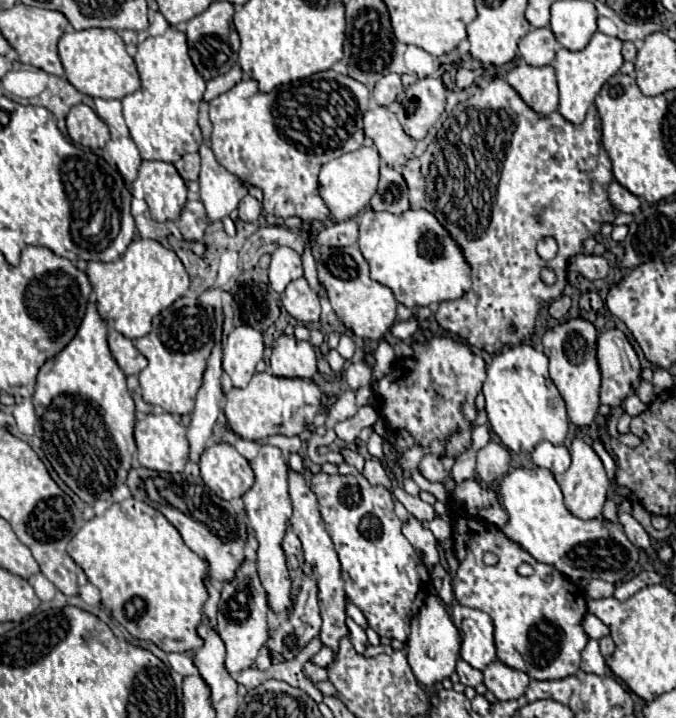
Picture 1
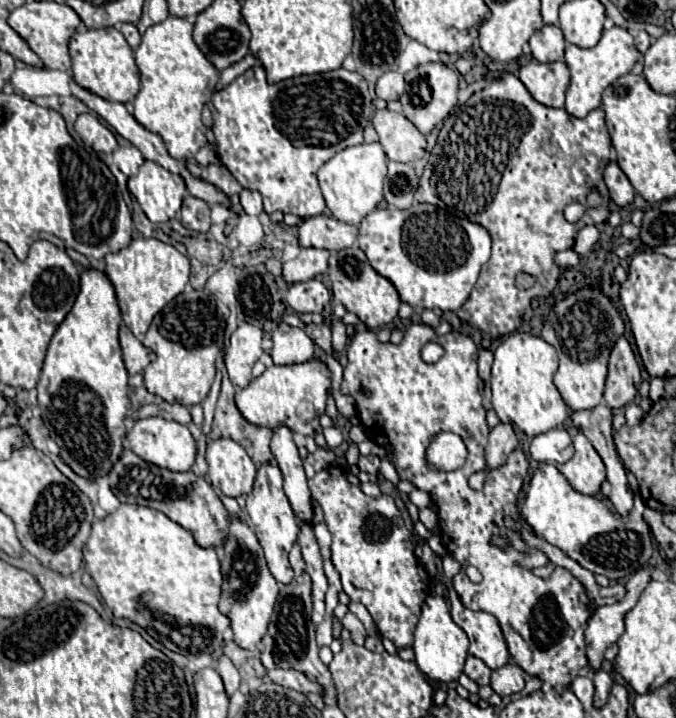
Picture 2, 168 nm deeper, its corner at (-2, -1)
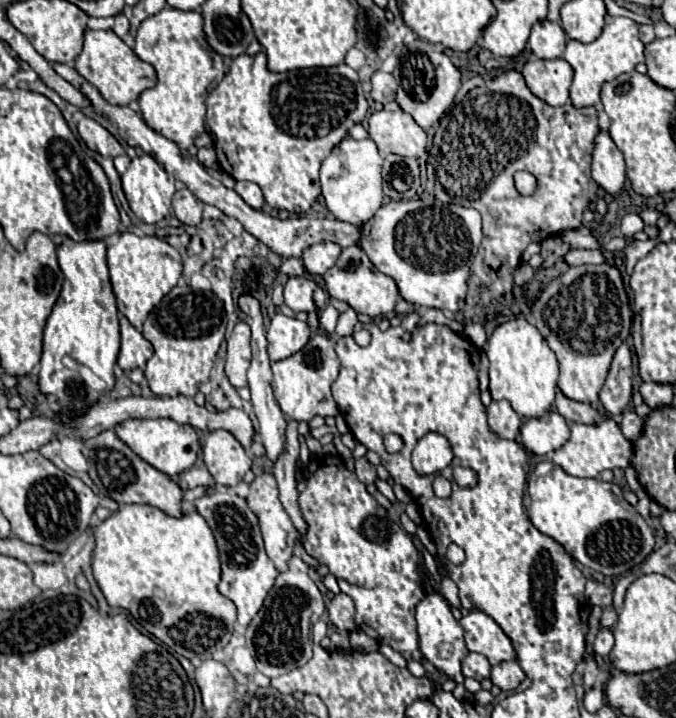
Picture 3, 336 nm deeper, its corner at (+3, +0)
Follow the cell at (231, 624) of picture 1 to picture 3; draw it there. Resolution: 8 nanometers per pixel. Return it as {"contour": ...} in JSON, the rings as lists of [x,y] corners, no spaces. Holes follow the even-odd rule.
{"contour":[[[216,491],[216,495],[200,497],[194,501],[194,507],[206,519],[218,543],[220,561],[222,561],[222,581],[218,589],[222,595],[234,601],[238,609],[238,623],[246,627],[262,607],[262,601],[272,589],[278,571],[274,563],[270,563],[270,557],[264,551],[262,535],[258,531],[258,517],[250,511],[246,499],[238,495],[222,495],[222,493],[226,491]]]}

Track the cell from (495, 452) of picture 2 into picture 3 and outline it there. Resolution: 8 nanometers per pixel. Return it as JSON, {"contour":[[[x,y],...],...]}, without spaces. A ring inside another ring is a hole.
{"contour":[[[492,401],[488,405],[488,425],[504,439],[516,439],[520,433],[522,417],[506,401]]]}

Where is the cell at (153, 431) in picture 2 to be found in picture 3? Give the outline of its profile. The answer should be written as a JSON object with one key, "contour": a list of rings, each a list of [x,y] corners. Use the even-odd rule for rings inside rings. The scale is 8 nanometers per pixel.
{"contour":[[[128,419],[126,423],[120,423],[114,431],[138,457],[170,477],[190,469],[196,463],[200,451],[196,429],[190,425],[174,423],[172,419]]]}

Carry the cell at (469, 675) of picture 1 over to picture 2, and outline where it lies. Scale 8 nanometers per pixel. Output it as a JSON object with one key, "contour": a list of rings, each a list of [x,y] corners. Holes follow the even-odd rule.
{"contour":[[[467,656],[467,660],[465,660],[465,674],[473,680],[473,682],[477,682],[479,686],[485,686],[485,684],[489,684],[489,676],[491,676],[491,670],[479,660],[479,658],[475,658],[475,656]]]}

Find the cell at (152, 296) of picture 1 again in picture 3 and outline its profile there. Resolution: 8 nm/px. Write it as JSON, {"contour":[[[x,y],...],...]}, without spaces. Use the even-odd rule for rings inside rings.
{"contour":[[[120,233],[120,239],[108,245],[110,283],[116,295],[118,311],[140,331],[148,313],[162,301],[162,297],[178,283],[182,275],[180,253],[158,237],[138,237],[134,233]]]}

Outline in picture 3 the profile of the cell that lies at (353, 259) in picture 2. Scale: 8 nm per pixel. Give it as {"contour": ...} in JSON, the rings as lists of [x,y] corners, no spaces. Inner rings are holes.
{"contour":[[[358,245],[342,251],[342,255],[334,263],[334,267],[330,267],[326,271],[324,281],[326,281],[330,297],[346,301],[356,313],[364,313],[364,315],[370,315],[370,317],[378,319],[378,317],[384,317],[384,315],[392,313],[394,307],[396,307],[398,287],[396,287],[394,279],[376,271],[374,265],[370,263],[370,259],[366,257],[366,253]]]}

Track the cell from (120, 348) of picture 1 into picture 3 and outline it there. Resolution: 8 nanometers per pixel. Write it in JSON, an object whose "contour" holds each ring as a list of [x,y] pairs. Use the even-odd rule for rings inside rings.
{"contour":[[[120,315],[120,333],[122,333],[122,345],[118,365],[122,367],[122,371],[130,373],[134,367],[144,367],[154,353],[150,341],[146,341],[144,335],[136,327],[132,327],[124,315]]]}

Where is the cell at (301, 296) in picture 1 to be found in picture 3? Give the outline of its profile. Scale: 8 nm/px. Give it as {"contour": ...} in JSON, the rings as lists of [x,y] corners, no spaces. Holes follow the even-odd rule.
{"contour":[[[306,275],[290,277],[284,285],[284,305],[288,305],[292,311],[316,311],[312,301],[314,287],[316,283],[310,281]]]}

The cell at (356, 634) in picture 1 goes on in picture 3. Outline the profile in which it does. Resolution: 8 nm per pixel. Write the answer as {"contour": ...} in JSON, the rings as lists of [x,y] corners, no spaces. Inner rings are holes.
{"contour":[[[338,593],[332,597],[328,605],[328,615],[330,621],[340,629],[340,631],[352,631],[354,625],[354,601],[346,593]]]}

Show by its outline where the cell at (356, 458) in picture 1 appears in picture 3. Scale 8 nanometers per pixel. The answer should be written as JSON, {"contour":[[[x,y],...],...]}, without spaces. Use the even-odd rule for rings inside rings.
{"contour":[[[360,457],[360,459],[356,459],[356,475],[362,483],[370,485],[376,481],[376,467],[366,457]]]}

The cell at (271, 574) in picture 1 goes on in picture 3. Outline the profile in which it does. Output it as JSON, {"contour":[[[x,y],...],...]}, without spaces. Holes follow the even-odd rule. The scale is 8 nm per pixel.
{"contour":[[[260,475],[250,483],[248,505],[260,519],[268,557],[278,571],[286,571],[288,561],[294,555],[296,531],[278,499],[278,485],[272,475]]]}

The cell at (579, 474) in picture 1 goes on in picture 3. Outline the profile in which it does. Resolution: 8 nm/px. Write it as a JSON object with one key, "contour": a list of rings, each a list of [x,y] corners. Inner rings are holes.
{"contour":[[[606,417],[600,423],[584,425],[572,423],[570,425],[570,439],[552,453],[552,461],[558,463],[566,473],[574,477],[598,477],[604,469],[626,469],[632,463],[634,451],[630,451],[630,441],[622,435],[620,426],[614,419]]]}

